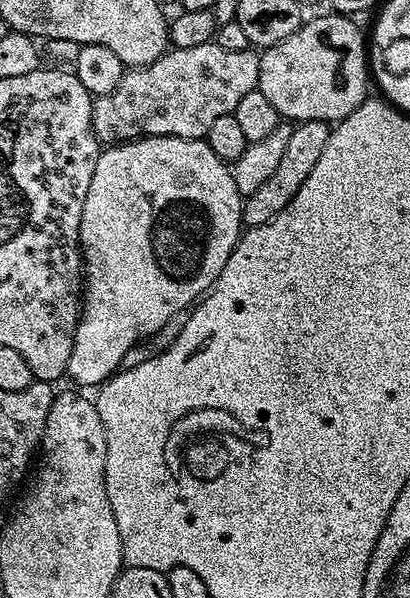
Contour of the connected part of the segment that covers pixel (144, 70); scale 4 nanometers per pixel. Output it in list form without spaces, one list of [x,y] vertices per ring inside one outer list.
[[[214,40],[197,44],[197,48],[168,49],[156,62],[148,66],[128,69],[121,84],[108,94],[100,94],[93,101],[93,128],[100,143],[133,142],[136,138],[198,138],[206,139],[210,126],[226,114],[234,114],[237,103],[259,84],[259,54],[248,48],[229,52]]]

